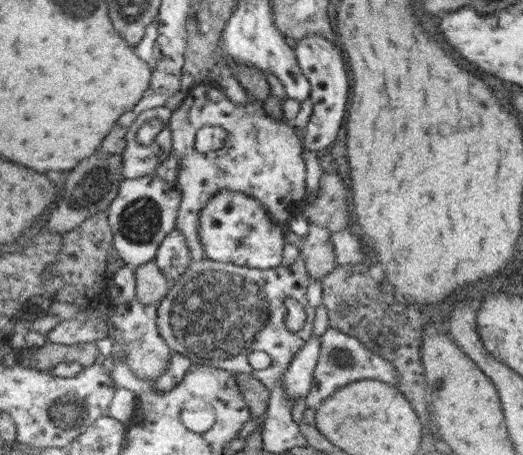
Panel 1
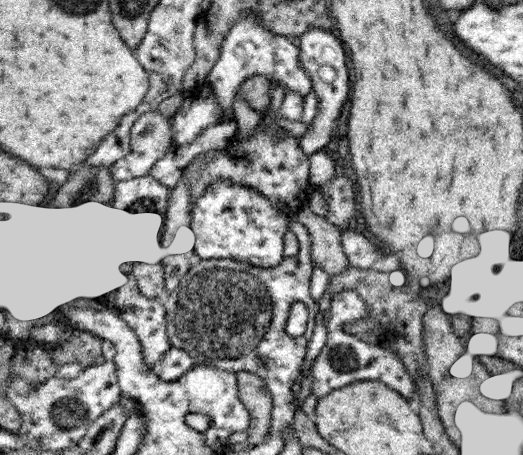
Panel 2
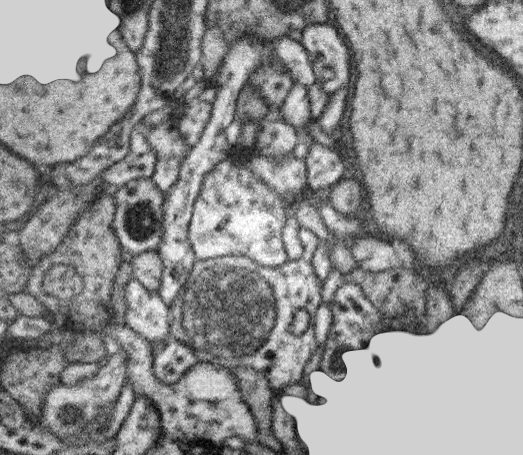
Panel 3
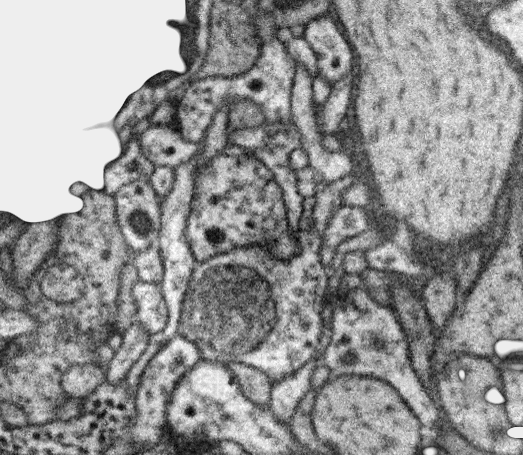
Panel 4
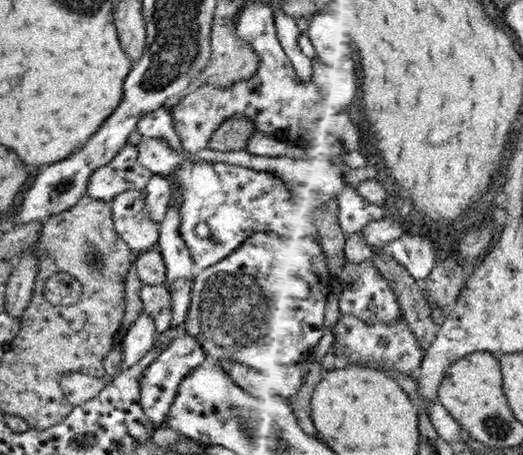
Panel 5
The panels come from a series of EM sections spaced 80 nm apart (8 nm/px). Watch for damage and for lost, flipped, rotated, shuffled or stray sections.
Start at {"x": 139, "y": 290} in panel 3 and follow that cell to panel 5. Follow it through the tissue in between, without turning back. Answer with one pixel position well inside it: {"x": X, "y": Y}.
{"x": 157, "y": 303}

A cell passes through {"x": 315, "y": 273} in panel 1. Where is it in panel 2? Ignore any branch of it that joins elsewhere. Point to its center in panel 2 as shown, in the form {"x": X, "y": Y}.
{"x": 327, "y": 240}

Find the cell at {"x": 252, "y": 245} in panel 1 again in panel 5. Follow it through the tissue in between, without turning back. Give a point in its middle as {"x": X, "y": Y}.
{"x": 222, "y": 205}

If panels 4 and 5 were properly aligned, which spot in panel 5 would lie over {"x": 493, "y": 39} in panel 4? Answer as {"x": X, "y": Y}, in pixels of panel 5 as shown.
{"x": 494, "y": 34}

